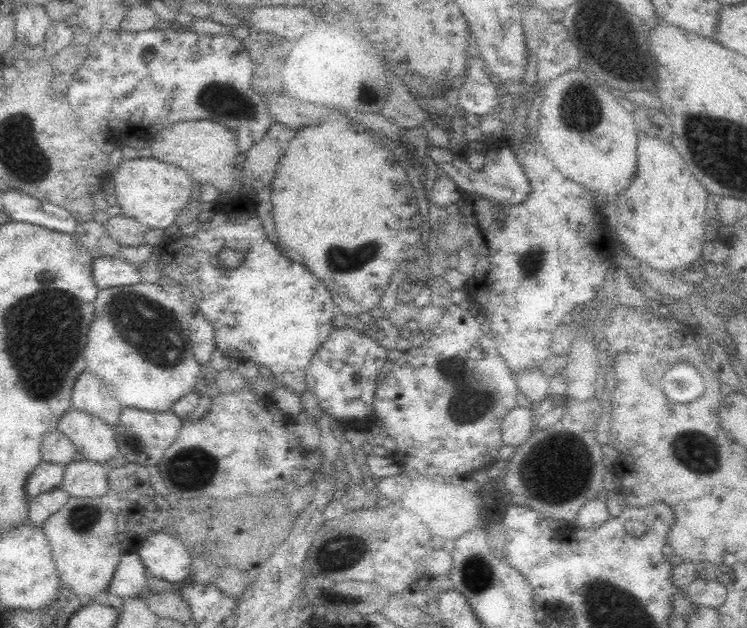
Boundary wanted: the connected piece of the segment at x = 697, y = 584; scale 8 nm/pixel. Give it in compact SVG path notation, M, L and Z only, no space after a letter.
M701 576L686 584L685 600L697 604L698 607L717 609L727 597L724 580L708 579Z

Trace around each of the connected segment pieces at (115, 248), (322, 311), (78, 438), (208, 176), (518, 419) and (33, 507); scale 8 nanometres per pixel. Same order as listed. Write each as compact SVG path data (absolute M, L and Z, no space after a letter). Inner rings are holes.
M77 223L74 236L94 257L118 257L121 254L121 244L108 236L105 225Z
M250 210L250 214L248 214L248 212L242 212L242 214L238 214L238 216L234 216L234 214L215 214L209 221L198 224L198 228L193 236L182 237L177 235L176 238L172 240L161 238L158 240L158 253L157 257L158 260L161 261L161 270L164 276L167 276L167 280L173 280L185 289L186 294L191 298L193 306L201 310L206 320L214 327L215 346L223 350L226 356L233 362L233 365L243 366L255 372L262 379L262 383L282 385L296 395L300 395L307 389L305 380L308 364L310 364L310 360L312 360L316 351L328 340L328 336L330 336L331 333L330 330L334 329L330 326L330 316L334 314L334 302L330 300L330 294L328 294L328 290L324 288L324 284L318 282L318 280L314 278L314 274L310 274L302 264L290 262L286 256L282 256L282 254L272 246L272 242L266 238L266 232L264 232L264 228L262 228L262 221L260 217L256 216L254 210ZM220 248L231 248L232 250L243 252L246 254L246 258L244 258L244 262L242 262L238 268L226 268L226 266L220 264L220 257L218 257Z
M68 410L58 421L57 430L70 439L86 460L110 466L120 456L113 427L86 412Z
M210 119L174 122L162 128L150 139L148 155L160 162L176 165L186 171L193 182L213 184L220 194L228 194L238 180L239 171L234 166L239 149L236 133L227 125Z
M521 403L506 414L501 425L502 441L506 448L515 449L531 436L536 427L532 416L533 407Z
M60 486L29 499L29 523L41 527L52 514L62 509L71 496Z

